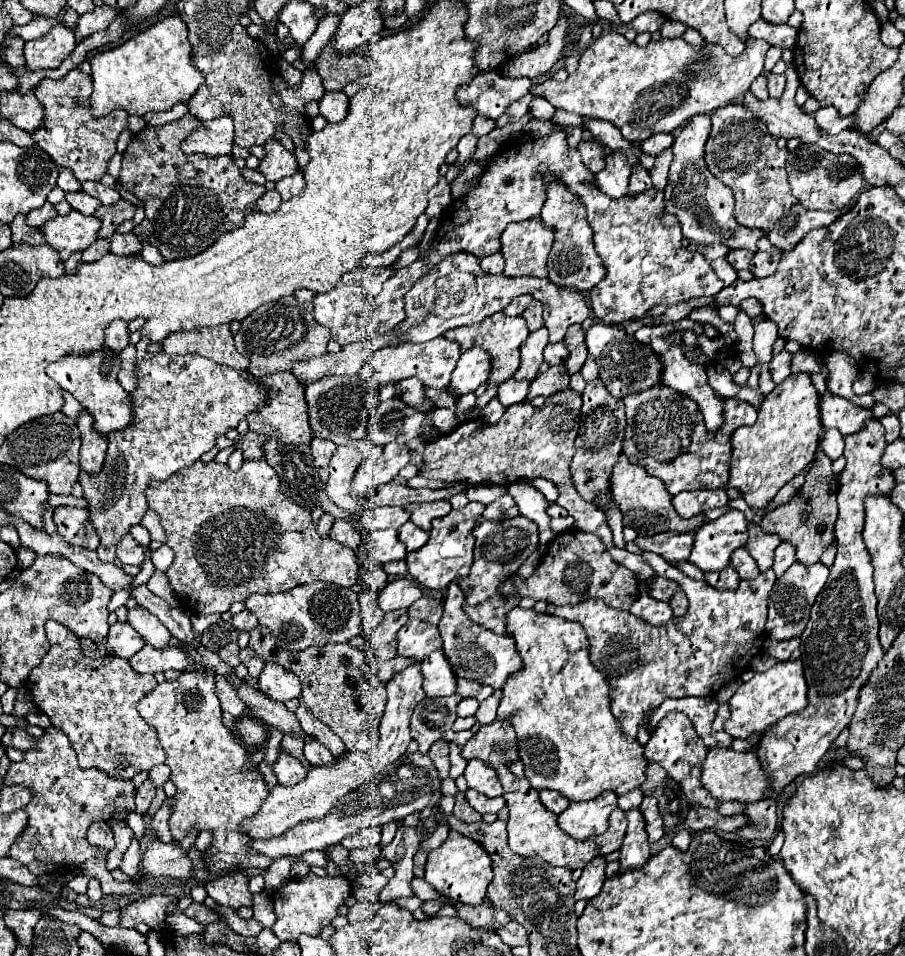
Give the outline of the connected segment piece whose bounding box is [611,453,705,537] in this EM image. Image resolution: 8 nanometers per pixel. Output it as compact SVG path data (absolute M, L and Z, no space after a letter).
M623 453L611 473L611 493L623 513L623 523L633 527L643 537L651 537L657 533L693 533L697 527L705 523L705 513L699 513L697 517L691 519L679 517L671 505L671 495L665 483L659 477L649 475L639 465L629 463Z

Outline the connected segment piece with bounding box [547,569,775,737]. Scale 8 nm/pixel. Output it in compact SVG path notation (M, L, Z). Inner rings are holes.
M773 569L759 573L755 579L741 581L739 587L737 587L737 591L719 591L719 589L711 587L707 581L695 581L695 579L689 579L689 577L683 575L683 573L681 573L681 577L675 579L675 581L681 585L681 589L685 591L685 595L687 595L687 599L689 599L689 613L687 613L685 617L679 617L679 619L673 617L673 621L671 621L669 625L665 625L665 627L651 627L651 625L647 625L645 621L641 621L639 617L631 615L629 611L617 611L617 609L607 607L601 599L585 599L585 601L581 601L581 603L577 603L577 605L563 605L563 607L547 605L547 613L549 613L549 615L557 615L557 617L563 617L563 619L569 619L569 621L577 621L577 623L585 629L585 633L587 633L587 637L589 637L589 657L591 657L591 663L607 677L607 681L609 681L609 685L611 685L611 711L613 711L613 715L617 717L617 721L619 721L619 725L621 725L621 731L623 731L625 735L629 735L629 737L637 737L637 725L643 721L643 715L645 715L647 711L659 707L667 697L689 697L689 695L695 695L695 697L709 697L709 695L715 695L727 681L735 679L737 675L741 675L741 673L745 671L749 657L761 653L761 649L763 649L763 641L765 641L765 621L767 621L767 597L769 597L769 591L771 591L771 587L773 587L773 583L775 583L775 573L773 573Z

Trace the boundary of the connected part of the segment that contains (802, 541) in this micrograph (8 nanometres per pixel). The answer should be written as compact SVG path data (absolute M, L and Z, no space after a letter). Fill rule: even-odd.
M819 449L815 453L813 467L807 471L805 485L801 487L801 497L793 497L789 503L779 505L777 509L769 511L759 521L759 527L763 533L771 533L771 535L777 535L781 541L793 543L795 545L795 559L797 559L797 563L803 563L803 565L817 563L821 553L833 543L833 525L837 519L837 503L835 503L837 487L835 487L831 463L833 461L827 455L823 455L823 451ZM801 513L809 513L809 521L803 523Z

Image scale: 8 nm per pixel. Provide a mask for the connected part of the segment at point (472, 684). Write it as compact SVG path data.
M457 679L457 693L459 693L461 697L473 697L473 699L477 699L477 701L483 701L483 699L487 699L487 697L493 693L493 689L491 689L489 685L481 685L481 683L477 683L477 681Z

